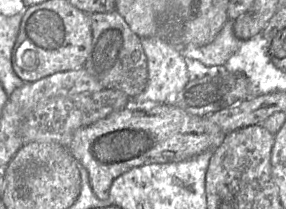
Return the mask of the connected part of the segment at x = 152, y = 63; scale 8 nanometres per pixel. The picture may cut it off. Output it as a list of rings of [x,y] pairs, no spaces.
[[[158,36],[141,39],[148,64],[148,83],[143,92],[129,99],[126,107],[173,103],[174,97],[190,80],[186,59],[179,52],[178,48],[168,44]]]

